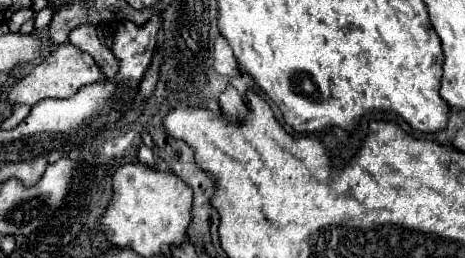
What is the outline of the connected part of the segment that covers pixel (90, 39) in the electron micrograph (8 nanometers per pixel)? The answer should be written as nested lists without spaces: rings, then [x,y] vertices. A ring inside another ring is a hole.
[[[84,23],[84,25],[78,25],[76,29],[72,29],[70,41],[72,41],[76,47],[80,47],[82,51],[90,53],[92,59],[96,61],[96,65],[102,69],[102,73],[104,73],[106,77],[114,77],[114,75],[116,75],[118,61],[112,57],[112,51],[108,51],[108,47],[100,41],[98,31],[96,31],[94,25]]]

